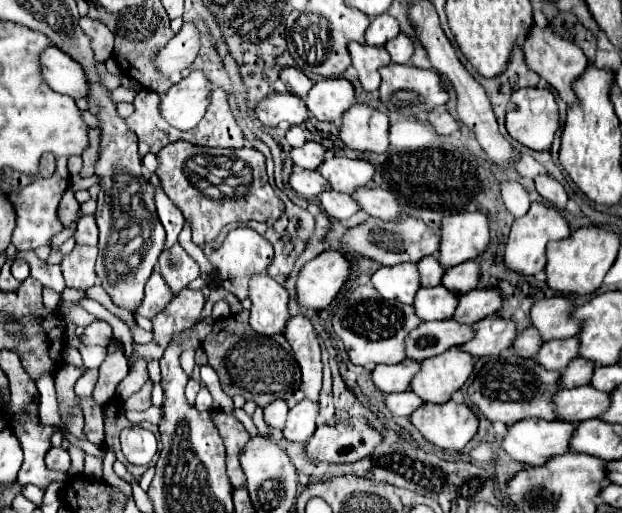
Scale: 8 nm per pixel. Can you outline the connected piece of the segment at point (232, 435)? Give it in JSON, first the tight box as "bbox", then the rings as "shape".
{"bbox":[212,411,250,487],"shape":[[[212,411],[212,419],[226,445],[226,467],[228,467],[230,483],[234,487],[240,487],[246,481],[244,471],[240,467],[240,453],[246,447],[246,443],[250,441],[250,435],[234,415],[228,415],[222,411]]]}

